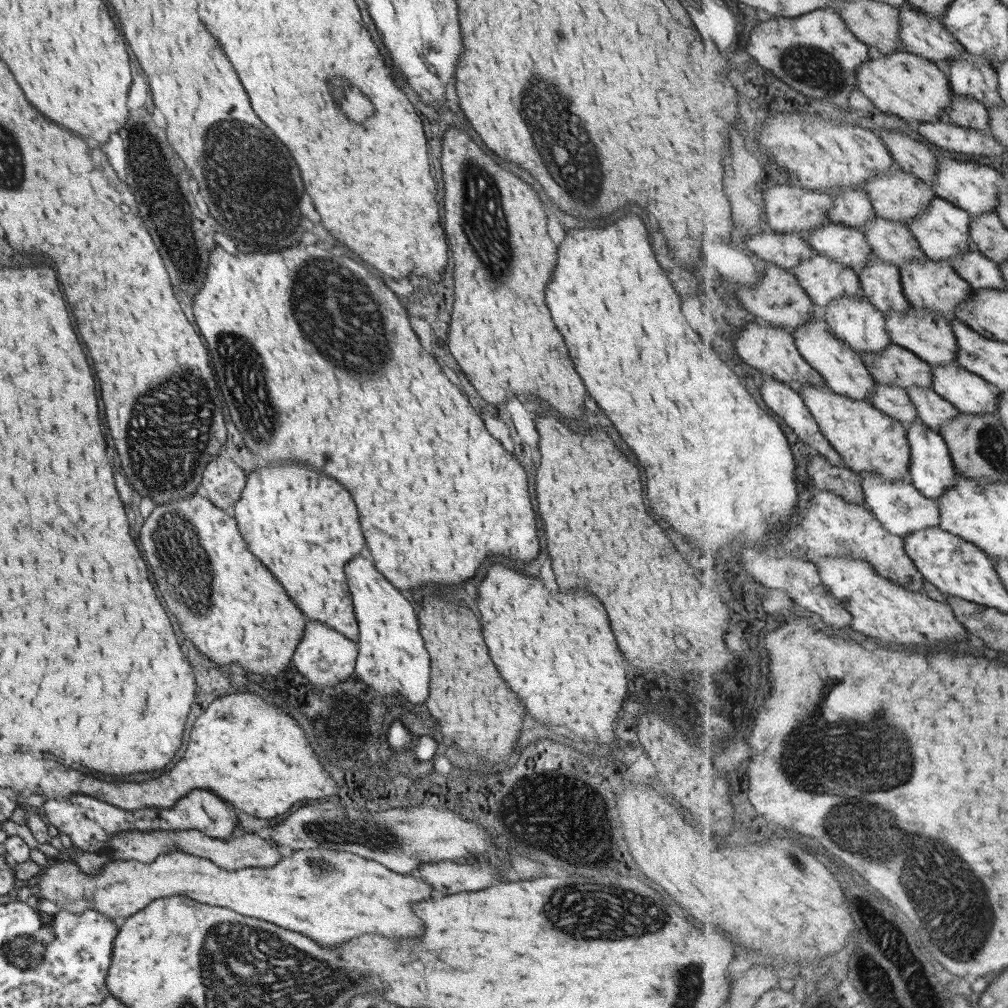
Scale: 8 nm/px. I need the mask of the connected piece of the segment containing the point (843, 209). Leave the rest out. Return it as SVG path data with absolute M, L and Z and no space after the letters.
M862 188L835 190L835 207L829 218L833 222L843 222L859 228L864 233L869 220L877 217L877 210L869 192Z

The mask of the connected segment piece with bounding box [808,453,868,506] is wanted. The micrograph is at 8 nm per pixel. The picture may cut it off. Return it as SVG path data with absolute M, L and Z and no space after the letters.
M818 453L815 459L810 459L808 473L813 478L817 490L834 490L836 494L842 494L848 502L868 506L864 478L850 466L834 466L825 456Z

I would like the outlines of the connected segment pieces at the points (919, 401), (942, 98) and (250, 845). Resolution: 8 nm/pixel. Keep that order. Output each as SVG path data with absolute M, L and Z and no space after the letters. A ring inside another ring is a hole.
M915 386L910 388L910 394L918 407L920 419L934 431L941 432L962 413L959 407L932 388Z
M906 48L882 59L870 59L859 68L859 82L864 94L884 112L896 114L907 122L940 122L949 118L955 92L949 72Z
M157 830L150 833L128 832L126 834L116 834L108 840L108 851L106 854L114 861L119 860L138 860L138 862L151 863L160 854L181 851L196 857L211 860L216 866L226 870L240 870L244 867L270 868L280 859L278 845L274 845L270 838L258 838L258 833L245 834L235 840L222 841L206 836L199 830L182 830L179 832Z

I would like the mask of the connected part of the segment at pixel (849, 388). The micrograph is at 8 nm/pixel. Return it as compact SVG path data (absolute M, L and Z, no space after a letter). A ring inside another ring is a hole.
M819 308L816 318L794 332L798 334L797 342L800 353L822 373L829 386L838 394L846 394L856 400L871 401L871 396L878 388L875 375L871 373L871 369L864 362L862 354L839 338L834 330L831 330L825 310Z

